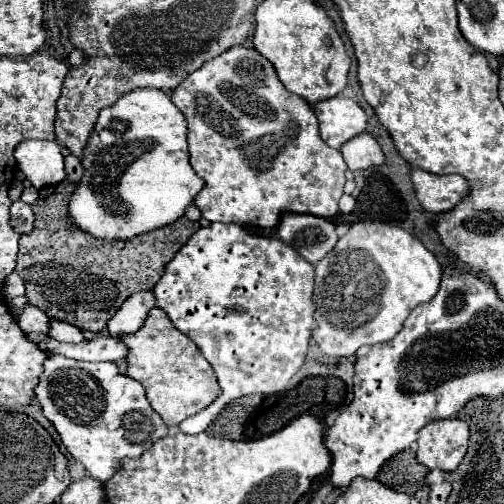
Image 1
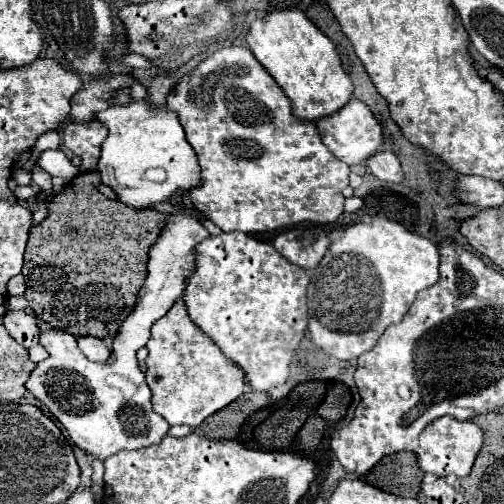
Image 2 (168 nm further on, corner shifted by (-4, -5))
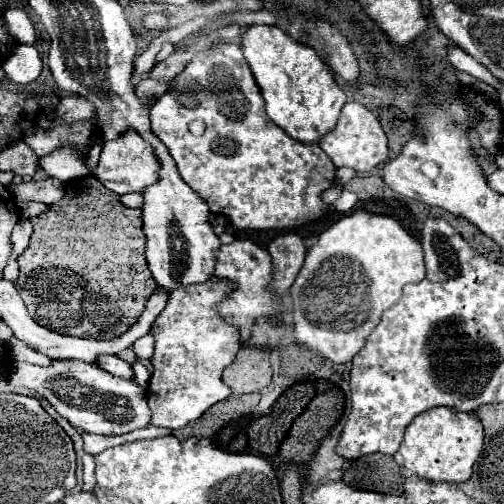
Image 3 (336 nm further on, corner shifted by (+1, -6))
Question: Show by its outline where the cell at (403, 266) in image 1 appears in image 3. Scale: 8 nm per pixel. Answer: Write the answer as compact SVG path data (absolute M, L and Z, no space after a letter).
M356 210L333 223L319 235L319 241L307 251L305 263L289 289L295 317L297 343L313 353L321 353L333 363L349 363L367 337L381 321L381 315L401 299L407 283L419 283L425 277L420 241L407 232L393 217Z

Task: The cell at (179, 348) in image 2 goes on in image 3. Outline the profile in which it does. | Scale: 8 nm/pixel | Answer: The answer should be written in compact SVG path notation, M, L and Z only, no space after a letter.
M209 279L169 293L165 311L161 311L151 327L155 353L151 357L153 373L147 385L147 399L153 413L153 425L183 429L187 423L199 419L209 407L231 395L229 387L221 381L221 373L233 363L241 347L239 333L213 311L215 303L219 303L229 291L229 283Z

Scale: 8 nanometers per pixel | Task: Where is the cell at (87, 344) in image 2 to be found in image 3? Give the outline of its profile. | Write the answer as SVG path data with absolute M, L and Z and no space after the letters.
M99 355L97 357L97 363L105 369L105 371L109 371L109 373L113 373L113 375L125 375L125 379L133 379L133 369L131 369L131 365L129 363L125 363L121 357L117 357L117 355Z

